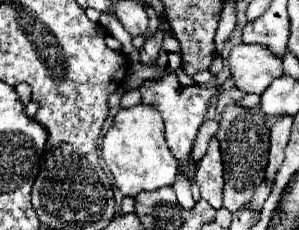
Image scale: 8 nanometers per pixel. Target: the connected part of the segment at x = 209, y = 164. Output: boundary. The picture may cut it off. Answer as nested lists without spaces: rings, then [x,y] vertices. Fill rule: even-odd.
[[[213,137],[209,141],[209,149],[199,161],[195,183],[199,185],[201,197],[211,203],[211,207],[221,209],[223,207],[223,163],[221,163],[221,151],[219,141]]]

